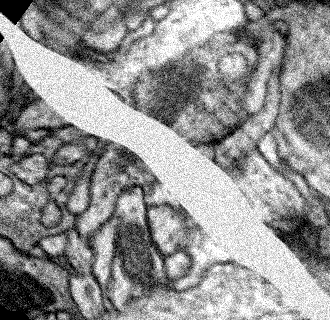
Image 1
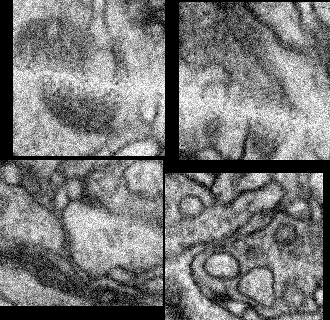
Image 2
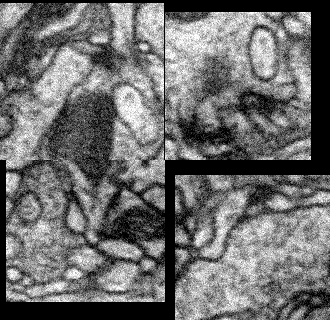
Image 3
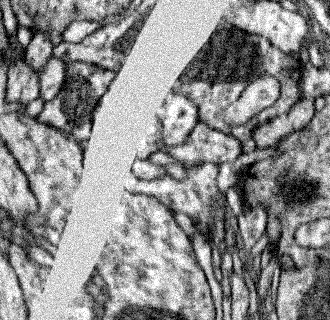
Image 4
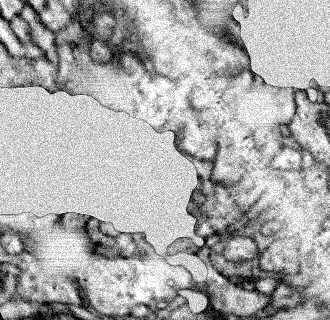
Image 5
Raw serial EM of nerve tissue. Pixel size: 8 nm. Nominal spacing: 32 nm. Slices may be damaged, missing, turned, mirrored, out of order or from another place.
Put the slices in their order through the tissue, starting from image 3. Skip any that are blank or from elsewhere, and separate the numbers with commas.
3, 4, 1, 5, 2

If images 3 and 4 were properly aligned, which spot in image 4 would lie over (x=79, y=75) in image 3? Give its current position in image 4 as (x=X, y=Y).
(x=278, y=40)

